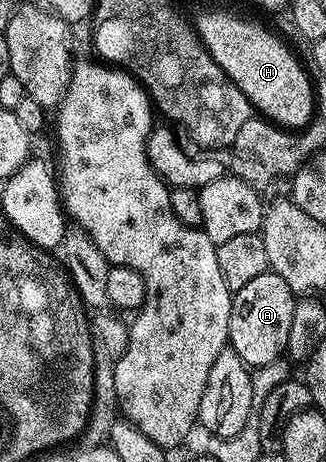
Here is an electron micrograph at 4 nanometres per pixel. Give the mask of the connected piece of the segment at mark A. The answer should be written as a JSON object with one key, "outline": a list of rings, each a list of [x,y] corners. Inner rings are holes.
{"outline":[[[272,272],[255,276],[255,280],[243,284],[243,288],[235,291],[231,304],[229,346],[246,366],[256,368],[271,364],[285,354],[294,301],[295,295],[287,280]]]}

